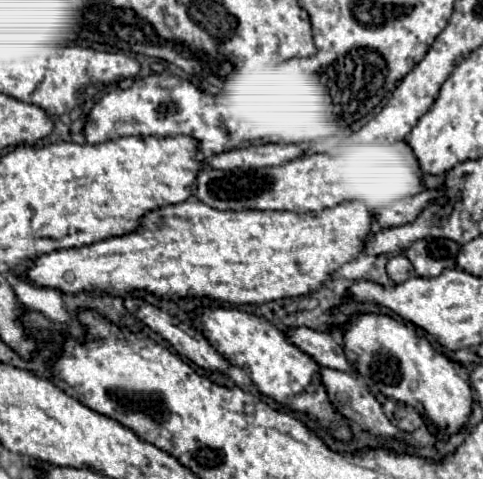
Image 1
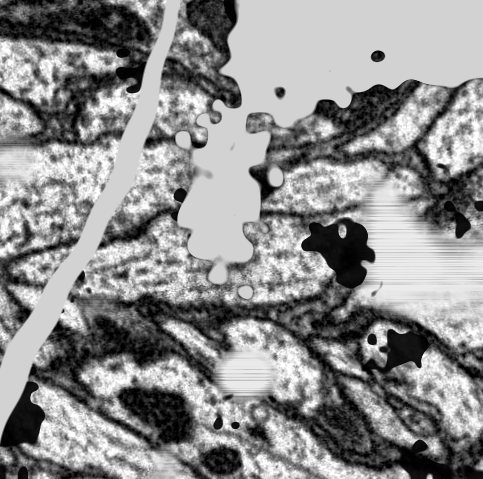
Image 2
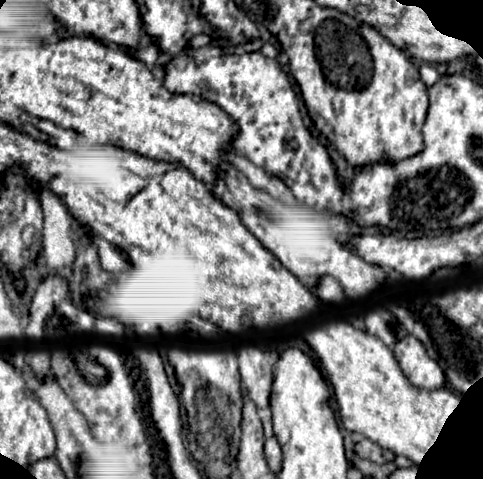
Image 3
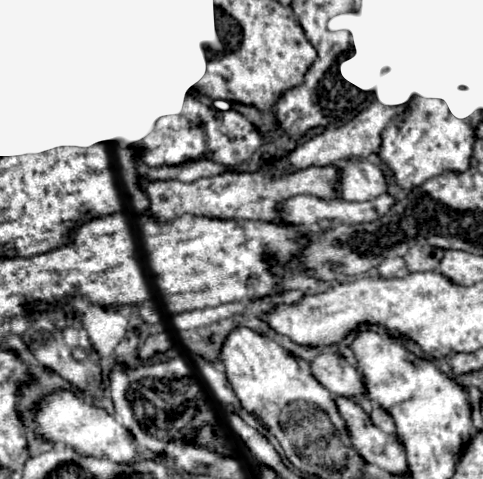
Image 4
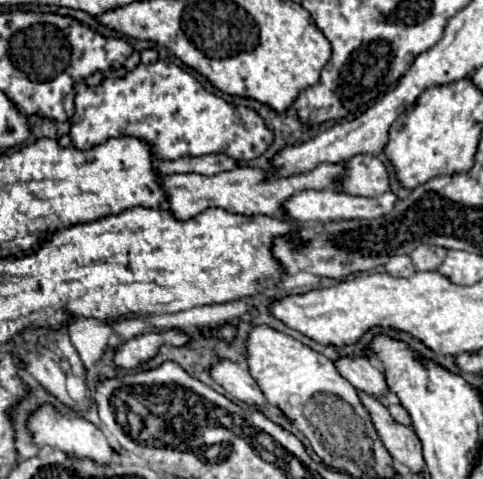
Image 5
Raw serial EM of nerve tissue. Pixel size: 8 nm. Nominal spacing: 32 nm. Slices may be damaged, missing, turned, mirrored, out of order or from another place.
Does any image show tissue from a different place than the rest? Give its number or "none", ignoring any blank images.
none

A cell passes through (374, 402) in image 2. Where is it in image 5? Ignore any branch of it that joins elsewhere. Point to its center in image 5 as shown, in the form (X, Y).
(401, 442)

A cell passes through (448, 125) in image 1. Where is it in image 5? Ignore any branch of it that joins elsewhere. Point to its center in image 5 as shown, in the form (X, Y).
(440, 136)

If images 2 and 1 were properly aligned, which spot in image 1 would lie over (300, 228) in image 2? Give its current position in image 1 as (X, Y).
(291, 225)

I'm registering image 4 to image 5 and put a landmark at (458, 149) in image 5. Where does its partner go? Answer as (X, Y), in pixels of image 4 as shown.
(450, 152)

